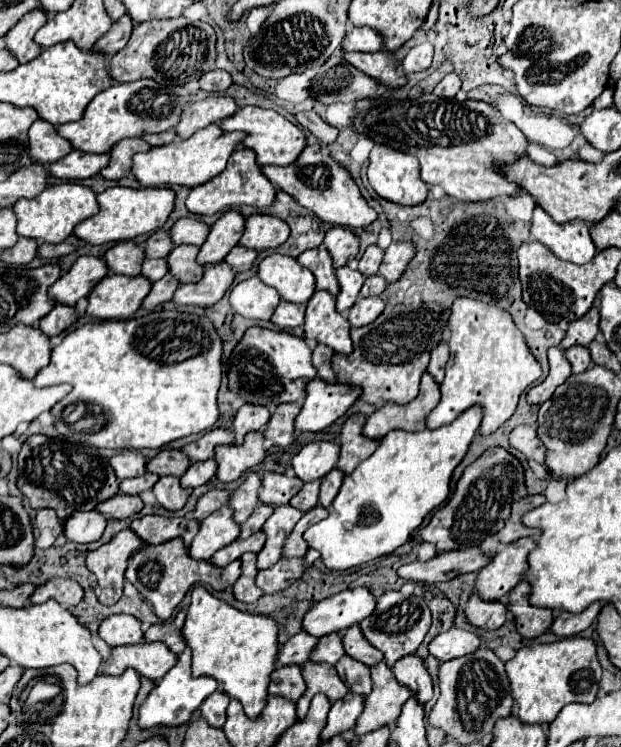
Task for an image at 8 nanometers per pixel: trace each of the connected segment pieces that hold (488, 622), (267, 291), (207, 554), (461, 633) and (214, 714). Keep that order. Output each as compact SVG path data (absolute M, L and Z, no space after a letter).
M471 594L465 614L467 620L477 626L477 628L485 628L485 630L495 630L499 626L505 624L507 620L507 604L501 600L481 600L477 594Z
M257 276L239 282L229 296L231 308L243 318L251 320L271 320L271 314L279 300L281 300L279 292L263 284Z
M223 506L215 510L209 518L201 522L193 544L189 546L189 554L195 560L209 560L221 546L229 546L241 534L241 526L233 520L233 508Z
M451 628L447 632L441 632L439 636L433 638L429 644L429 652L439 660L453 660L465 654L471 654L481 646L481 636L471 632L471 630L461 630L461 628Z
M215 690L203 704L201 704L201 716L211 724L221 728L225 724L225 710L229 704L229 696L221 690Z

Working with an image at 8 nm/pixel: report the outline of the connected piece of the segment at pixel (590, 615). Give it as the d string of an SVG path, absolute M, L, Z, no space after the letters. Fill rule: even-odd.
M593 602L593 606L585 608L581 614L569 614L569 612L557 612L553 626L549 628L551 632L555 632L557 636L575 636L583 630L587 630L595 618L601 612L601 602Z

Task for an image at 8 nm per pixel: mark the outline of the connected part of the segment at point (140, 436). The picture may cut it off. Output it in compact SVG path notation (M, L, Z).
M177 310L149 312L141 318L107 320L85 324L69 332L59 346L51 350L51 362L33 378L33 386L71 384L73 390L51 408L55 430L75 442L87 442L111 450L161 448L177 438L211 428L217 418L217 390L221 384L221 338L205 316Z

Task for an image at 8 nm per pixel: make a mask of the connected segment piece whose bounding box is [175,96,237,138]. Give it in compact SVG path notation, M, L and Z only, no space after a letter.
M207 96L201 102L193 102L185 108L181 122L177 124L177 134L181 138L191 138L197 130L219 122L237 112L237 100L231 96Z

